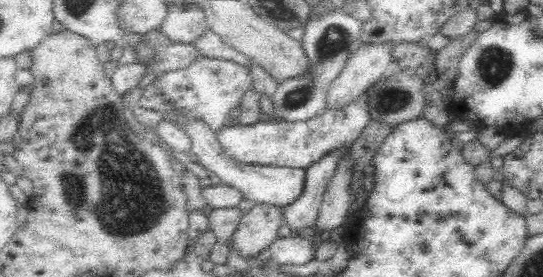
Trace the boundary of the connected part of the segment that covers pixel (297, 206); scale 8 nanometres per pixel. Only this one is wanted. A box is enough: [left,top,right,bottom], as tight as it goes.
[282,147,346,235]

